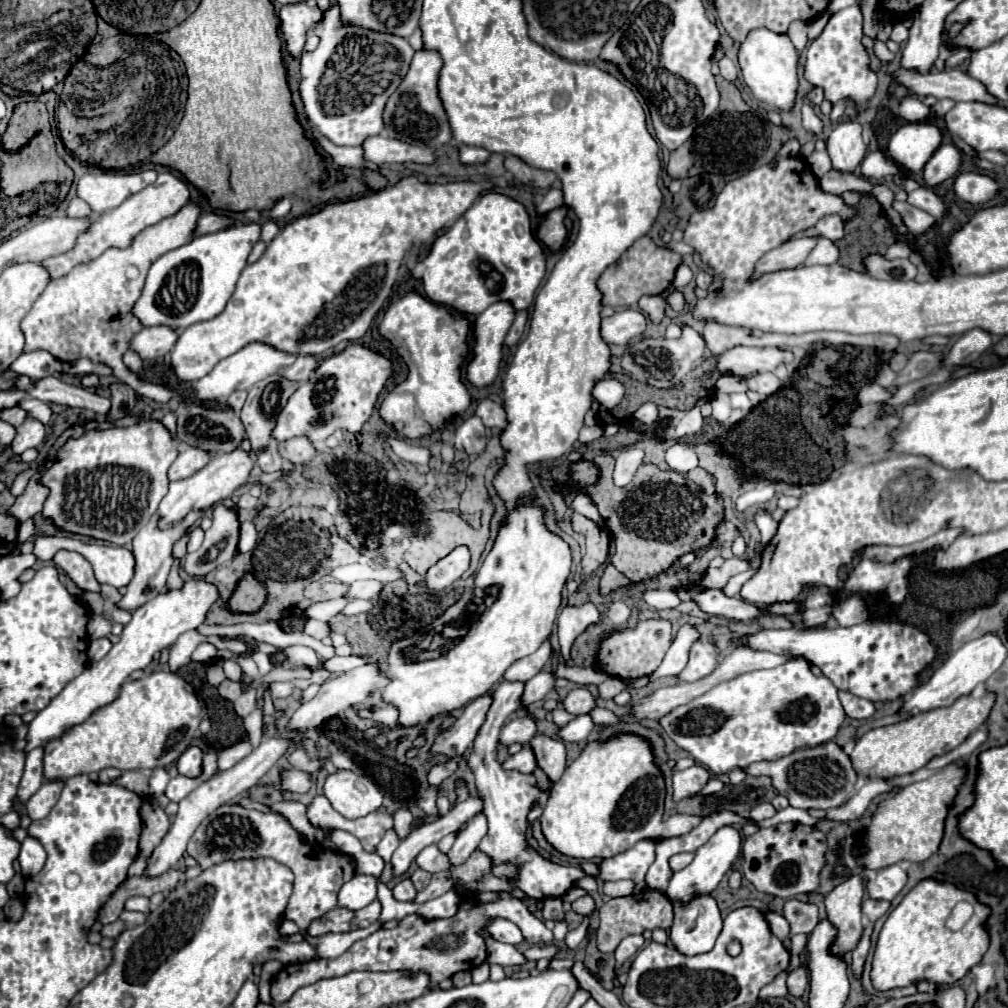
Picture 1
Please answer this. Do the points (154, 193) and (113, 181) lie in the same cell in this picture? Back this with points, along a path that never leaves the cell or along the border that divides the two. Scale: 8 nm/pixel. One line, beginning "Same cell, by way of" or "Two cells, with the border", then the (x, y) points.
Two cells, with the border (95, 216), (104, 214), (109, 210), (114, 210), (124, 201), (127, 201), (127, 198), (155, 182), (158, 174)

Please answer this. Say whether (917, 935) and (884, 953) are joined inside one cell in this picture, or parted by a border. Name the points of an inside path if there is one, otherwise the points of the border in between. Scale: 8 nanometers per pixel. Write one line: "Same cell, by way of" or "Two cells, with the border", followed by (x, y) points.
Same cell, by way of (900, 944)

